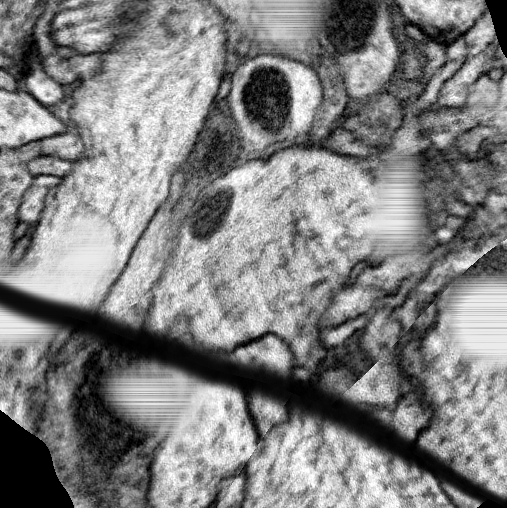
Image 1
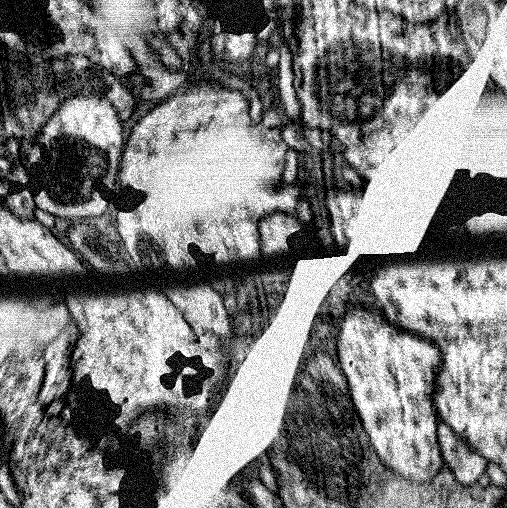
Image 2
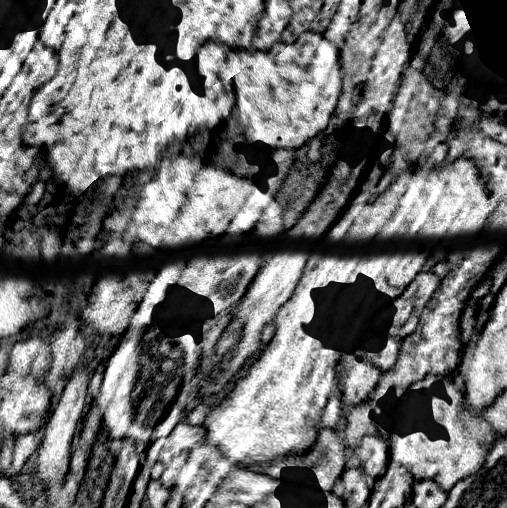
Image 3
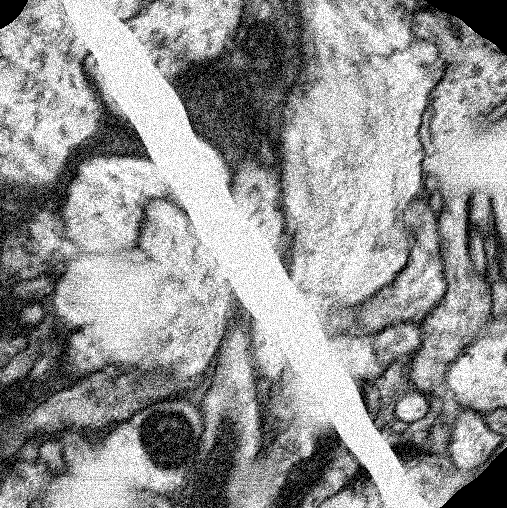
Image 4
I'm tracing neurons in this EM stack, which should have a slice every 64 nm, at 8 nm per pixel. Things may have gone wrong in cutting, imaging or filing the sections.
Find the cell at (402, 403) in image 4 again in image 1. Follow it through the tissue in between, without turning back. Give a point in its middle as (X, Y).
(44, 86)

